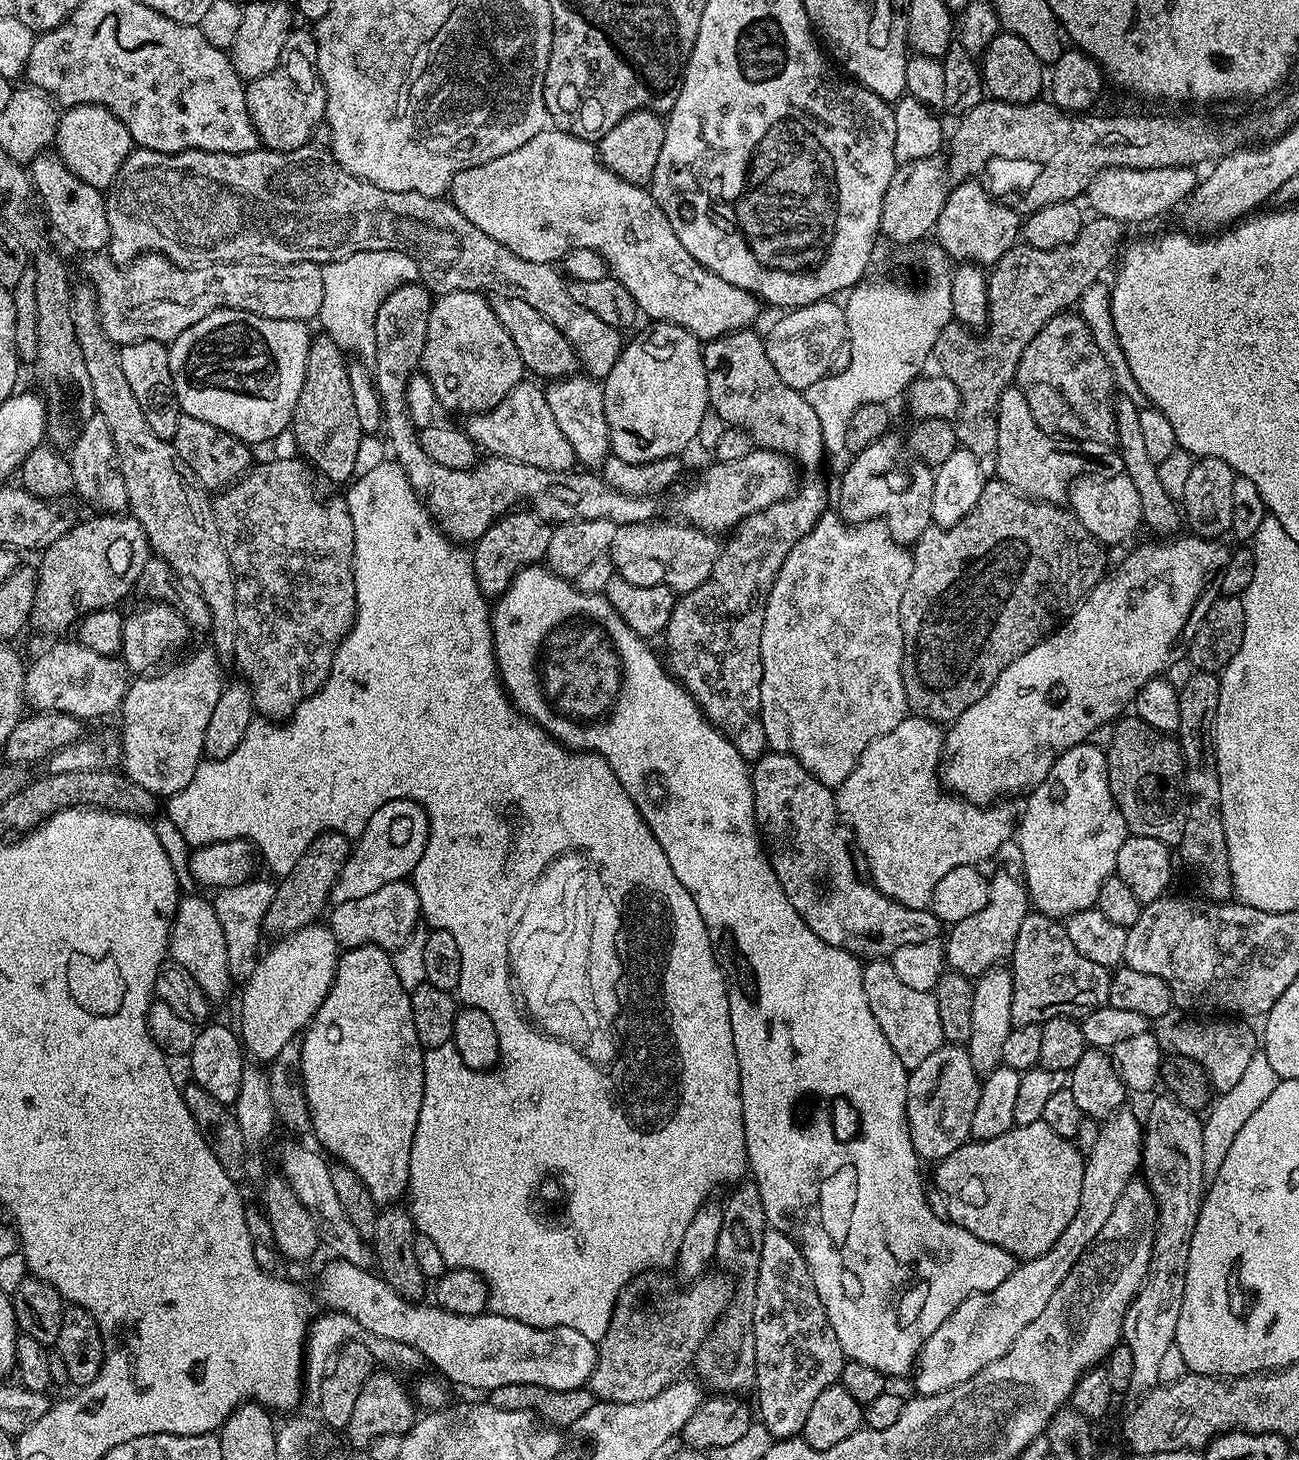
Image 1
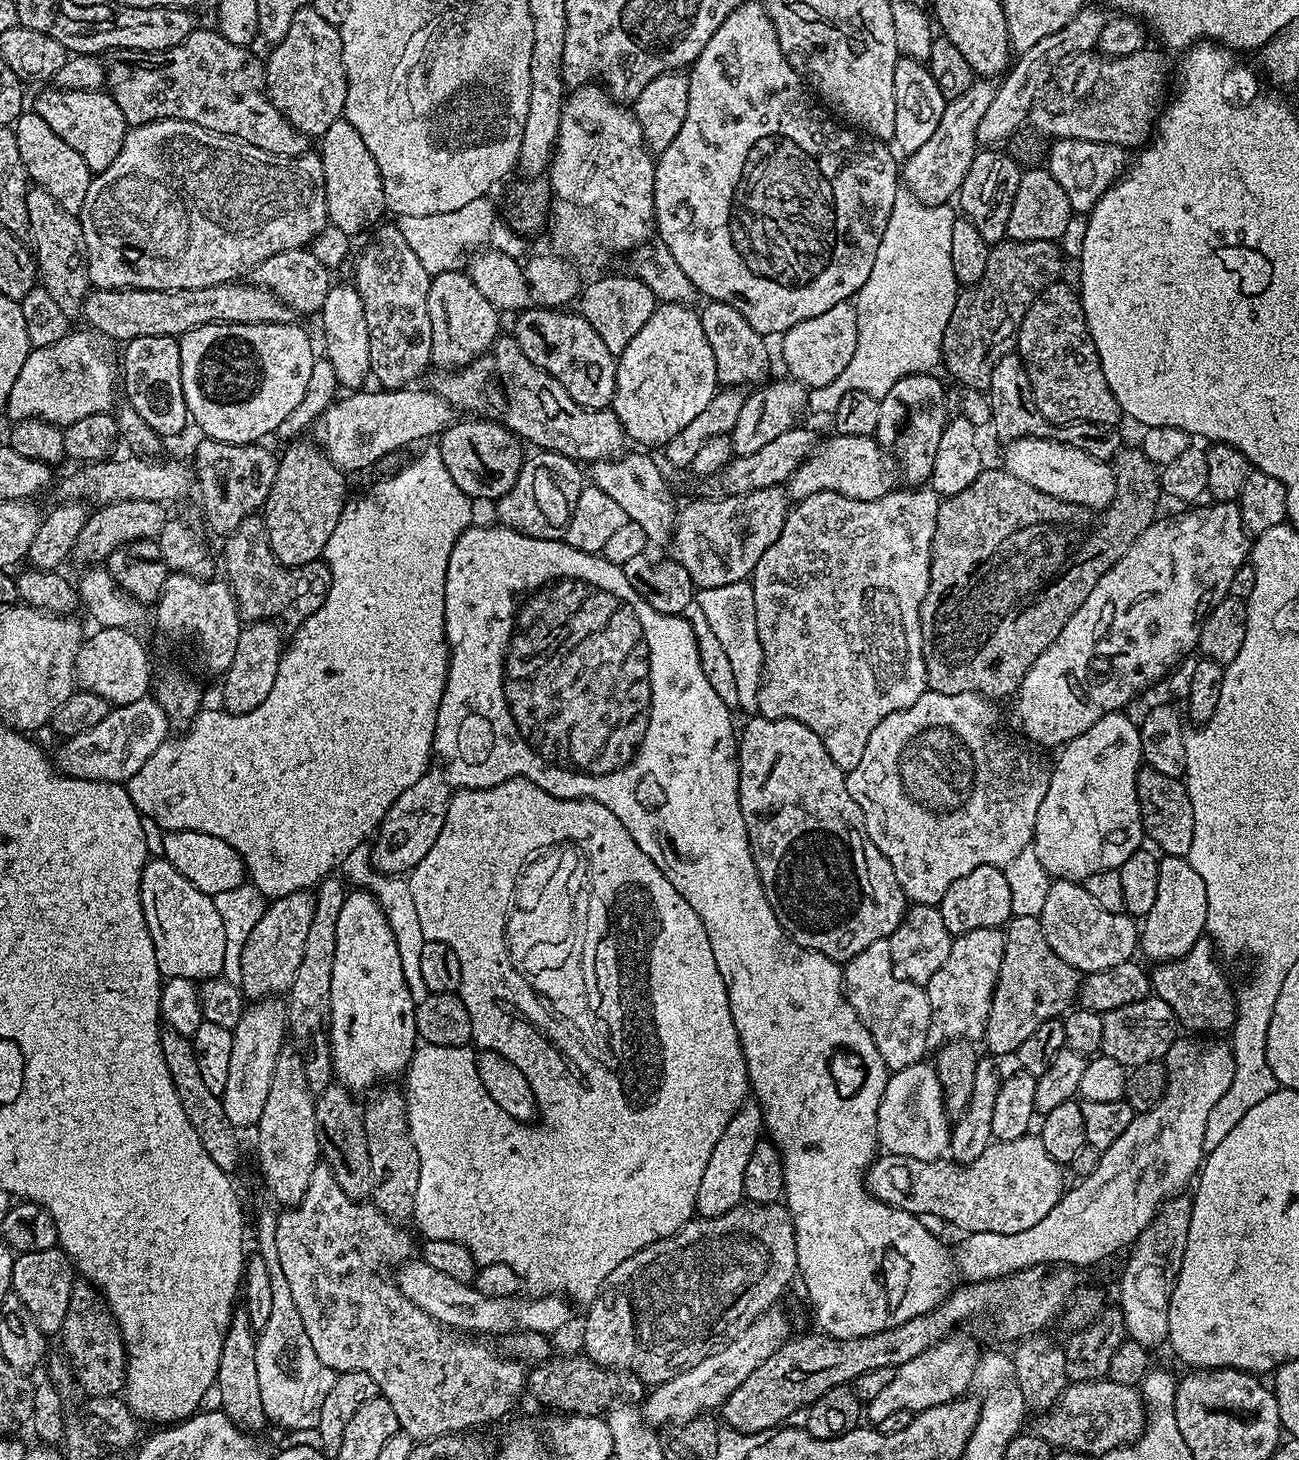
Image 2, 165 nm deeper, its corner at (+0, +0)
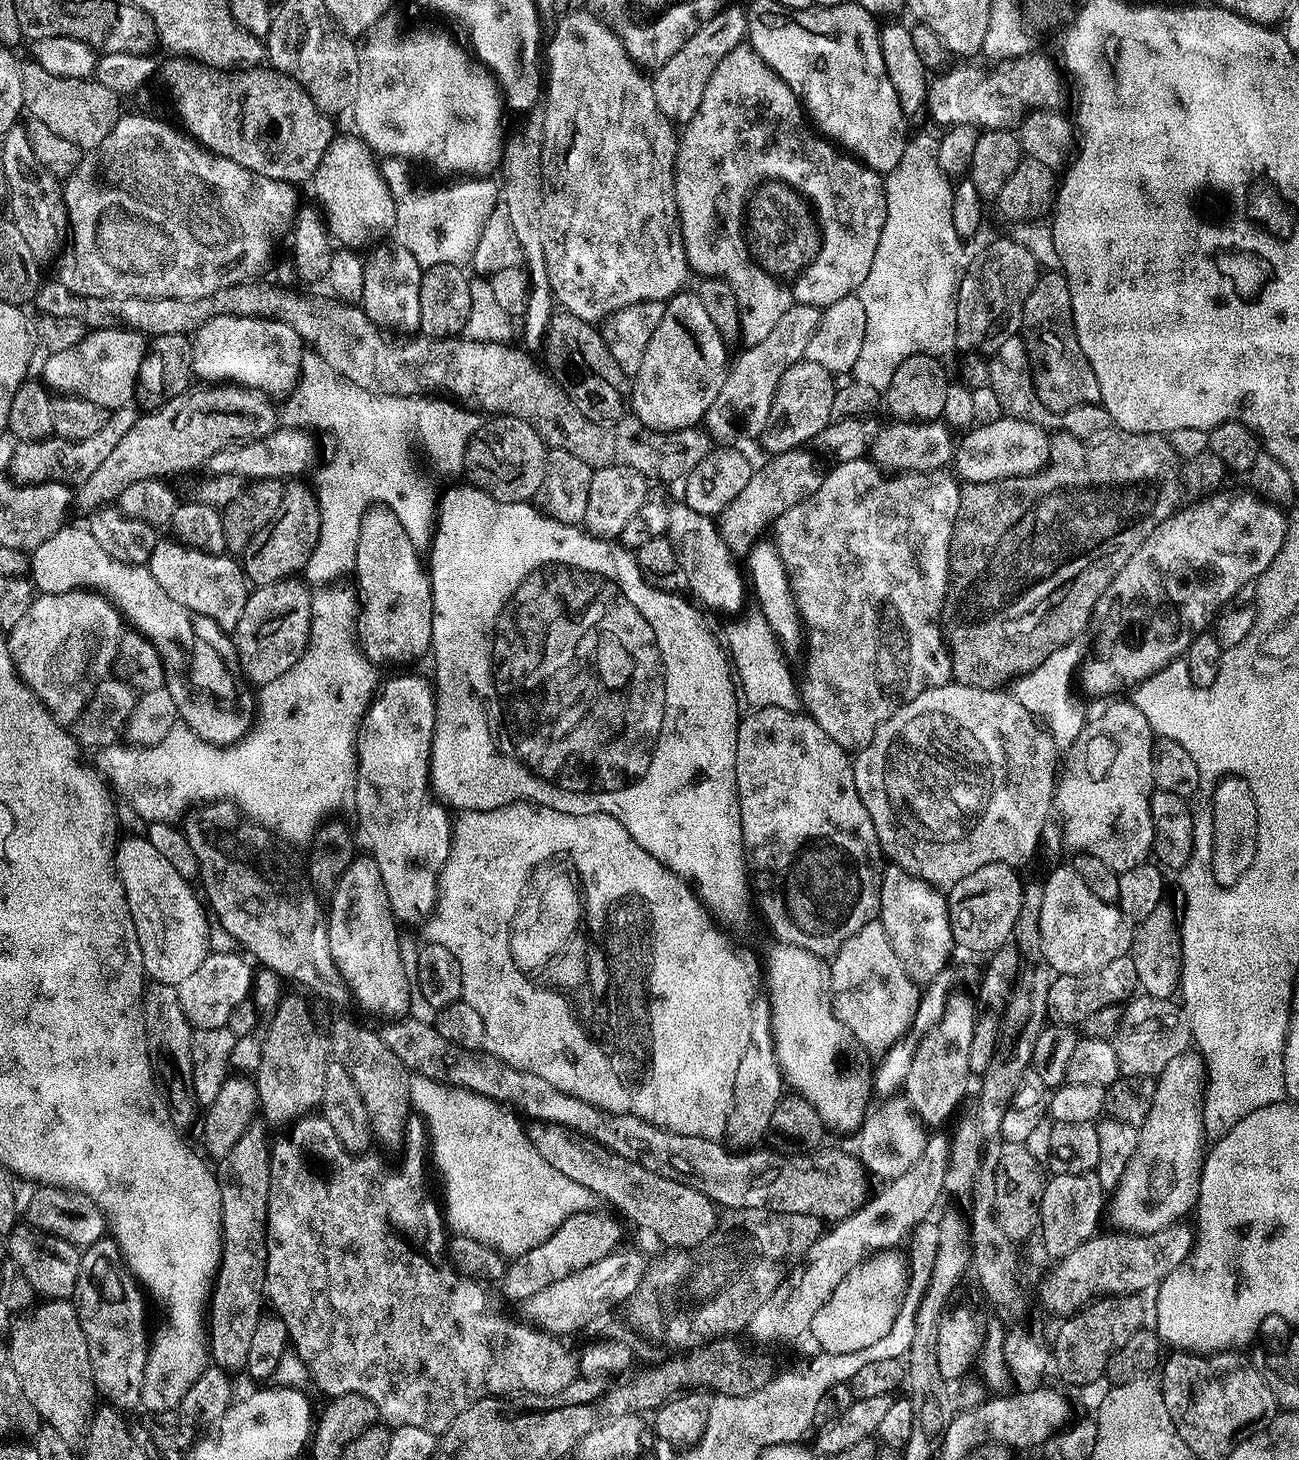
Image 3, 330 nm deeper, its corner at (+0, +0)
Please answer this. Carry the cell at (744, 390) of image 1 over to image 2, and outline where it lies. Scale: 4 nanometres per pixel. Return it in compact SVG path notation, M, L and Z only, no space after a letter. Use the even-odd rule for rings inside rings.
M717 300L705 303L705 305L705 308L701 307L699 309L700 321L702 322L702 331L706 333L706 342L710 342L710 350L714 350L714 370L716 371L717 385L759 385L765 379L763 376L768 372L769 341L761 336L758 330L754 330L754 326L750 326L750 322L746 322L746 318L742 318L742 314L738 314L738 310L734 310L734 306L730 306L726 302L718 302Z

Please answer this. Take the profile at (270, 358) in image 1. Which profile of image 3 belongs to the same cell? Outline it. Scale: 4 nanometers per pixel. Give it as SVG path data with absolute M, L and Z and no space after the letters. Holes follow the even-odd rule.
M212 316L201 327L197 328L192 341L192 375L204 382L233 382L235 384L243 384L249 388L260 388L269 394L287 394L292 391L292 387L296 385L297 378L300 377L300 354L302 351L302 341L300 335L290 326L286 326L280 320L266 320L263 316Z

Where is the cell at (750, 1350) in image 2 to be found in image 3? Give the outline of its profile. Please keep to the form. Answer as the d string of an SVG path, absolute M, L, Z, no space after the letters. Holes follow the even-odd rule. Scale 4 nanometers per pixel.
M944 1130L933 1131L925 1139L924 1149L918 1162L914 1166L910 1166L910 1170L906 1170L906 1174L887 1181L881 1187L884 1189L873 1200L865 1199L860 1207L849 1214L846 1219L835 1221L829 1227L832 1228L829 1232L828 1229L821 1231L820 1237L814 1242L814 1246L810 1246L804 1259L789 1271L784 1281L778 1286L778 1290L774 1290L774 1294L770 1294L770 1298L766 1298L766 1302L762 1302L762 1306L754 1313L750 1332L756 1336L777 1336L780 1340L796 1340L803 1332L805 1335L814 1322L814 1314L818 1314L818 1310L822 1310L822 1306L830 1298L830 1294L834 1294L834 1290L843 1280L851 1277L859 1264L864 1263L873 1254L895 1249L897 1247L895 1244L899 1240L907 1241L912 1229L933 1215L932 1207L939 1202L940 1195L943 1197L946 1192L949 1174L948 1159L951 1150L952 1141L949 1133L944 1133Z

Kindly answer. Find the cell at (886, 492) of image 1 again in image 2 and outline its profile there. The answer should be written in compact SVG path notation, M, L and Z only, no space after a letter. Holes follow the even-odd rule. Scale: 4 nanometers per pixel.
M910 374L894 382L894 387L880 399L874 439L892 460L896 459L905 485L924 486L931 481L934 454L938 454L938 441L949 419L950 411L944 405L944 388L936 374Z

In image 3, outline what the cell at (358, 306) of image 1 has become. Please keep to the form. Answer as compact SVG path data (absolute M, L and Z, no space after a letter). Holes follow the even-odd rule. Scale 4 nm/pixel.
M388 158L379 165L396 203L395 243L410 250L421 269L439 264L463 265L478 244L486 218L490 218L492 211L501 203L500 184L488 180L492 178L464 178L461 184L423 188L412 181L412 172L408 168L411 168L409 161L403 158Z

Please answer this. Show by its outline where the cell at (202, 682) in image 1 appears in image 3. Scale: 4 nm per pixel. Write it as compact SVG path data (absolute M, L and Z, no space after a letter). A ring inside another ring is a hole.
M175 538L167 539L157 539L154 554L150 554L146 565L150 574L154 574L154 582L158 582L158 586L162 586L162 590L166 590L166 594L178 602L178 606L186 606L186 610L218 622L220 628L235 630L238 618L242 618L242 610L246 610L250 591L241 561L228 554L191 548Z

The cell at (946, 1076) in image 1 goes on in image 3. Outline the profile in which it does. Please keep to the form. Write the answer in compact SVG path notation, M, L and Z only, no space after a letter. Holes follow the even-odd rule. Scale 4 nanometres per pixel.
M903 1098L890 1100L878 1112L872 1112L865 1115L864 1123L858 1129L860 1137L856 1140L854 1152L867 1171L869 1168L880 1182L887 1182L906 1174L906 1170L918 1162L924 1149L926 1132Z

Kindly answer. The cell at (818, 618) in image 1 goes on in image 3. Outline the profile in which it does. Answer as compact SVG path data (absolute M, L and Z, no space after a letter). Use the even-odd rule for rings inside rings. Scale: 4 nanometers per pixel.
M868 458L859 460L841 460L836 464L837 468L833 472L829 471L825 475L822 486L818 486L818 490L814 490L814 494L810 494L810 498L806 498L802 502L798 502L794 506L790 506L790 510L786 510L774 522L776 528L776 536L774 535L774 543L778 554L784 563L784 569L788 575L788 581L792 587L792 597L796 599L796 608L800 612L803 631L806 633L806 652L808 648L808 681L805 682L804 688L802 684L803 707L806 709L807 715L818 722L818 726L822 726L822 730L826 730L826 734L830 734L830 738L834 738L834 742L838 742L838 746L842 746L846 750L859 750L865 748L870 742L870 738L874 738L874 734L878 730L878 726L882 726L882 722L886 722L886 718L890 718L902 707L906 702L910 702L914 698L918 698L918 694L922 694L927 688L937 688L943 684L949 683L953 679L952 675L952 653L948 651L948 645L944 639L944 630L942 627L942 617L944 615L944 599L948 597L948 582L950 579L950 546L952 545L952 527L958 518L958 510L960 509L960 489L957 477L951 471L941 470L934 472L904 472L903 474L886 474L885 469L879 464Z

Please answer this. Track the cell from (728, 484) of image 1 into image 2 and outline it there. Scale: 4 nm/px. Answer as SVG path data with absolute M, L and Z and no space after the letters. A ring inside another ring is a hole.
M832 434L824 445L817 447L808 459L802 461L786 481L786 492L793 501L810 498L819 492L837 492L855 500L877 500L892 490L888 477L886 453L871 436L842 436Z

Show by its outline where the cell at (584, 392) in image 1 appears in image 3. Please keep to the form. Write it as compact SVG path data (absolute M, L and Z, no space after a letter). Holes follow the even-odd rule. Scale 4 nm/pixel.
M686 503L677 504L673 512L667 513L666 535L682 562L682 570L686 570L687 591L693 592L691 595L705 609L713 608L716 612L738 611L744 604L744 592L746 596L746 576L741 565L740 568L736 565L737 557L726 546L717 521L692 510Z

